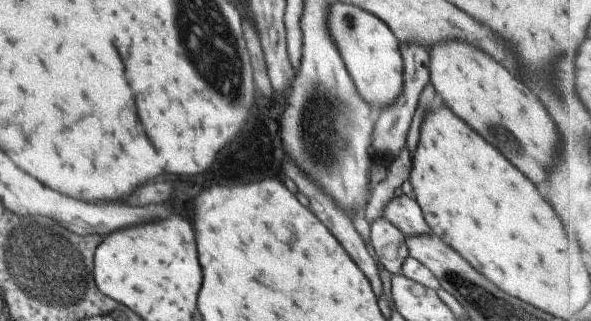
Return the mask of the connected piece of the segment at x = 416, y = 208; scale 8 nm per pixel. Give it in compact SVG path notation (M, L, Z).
M402 195L394 198L392 202L386 204L386 210L384 210L382 217L390 224L394 224L406 237L430 235L432 232L430 226L426 224L420 204L416 202L414 196Z

